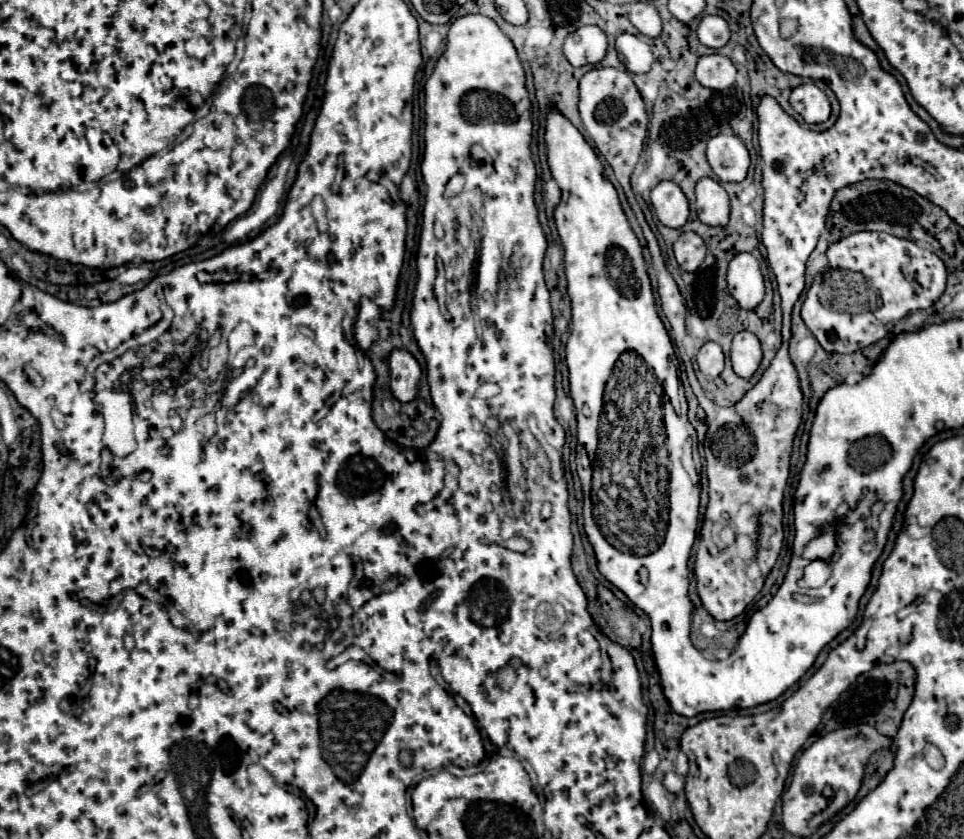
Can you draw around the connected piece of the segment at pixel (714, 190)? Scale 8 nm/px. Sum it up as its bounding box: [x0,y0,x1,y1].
[695,177,729,225]

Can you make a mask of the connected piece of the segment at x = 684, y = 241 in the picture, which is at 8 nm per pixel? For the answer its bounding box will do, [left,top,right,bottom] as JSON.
[673,233,705,271]

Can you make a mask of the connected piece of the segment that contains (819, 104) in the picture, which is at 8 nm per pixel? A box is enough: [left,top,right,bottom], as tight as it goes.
[789,83,831,123]

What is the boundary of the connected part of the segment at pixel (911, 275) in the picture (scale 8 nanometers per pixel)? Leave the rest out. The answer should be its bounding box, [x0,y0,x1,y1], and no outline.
[801,231,947,353]

